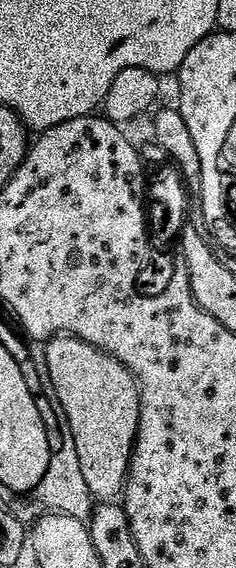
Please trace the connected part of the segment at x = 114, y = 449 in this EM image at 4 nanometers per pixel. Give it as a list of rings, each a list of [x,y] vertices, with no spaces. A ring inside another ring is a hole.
[[[57,335],[56,338],[47,340],[44,352],[46,353],[46,369],[50,369],[50,381],[54,385],[54,399],[59,410],[66,413],[66,421],[70,421],[70,433],[74,433],[74,446],[78,448],[78,462],[82,465],[82,474],[86,476],[86,485],[90,485],[90,493],[96,501],[116,501],[123,496],[124,486],[128,484],[128,470],[132,464],[132,450],[136,447],[136,434],[140,428],[140,384],[132,375],[132,370],[122,365],[107,351],[90,345],[72,335]]]

